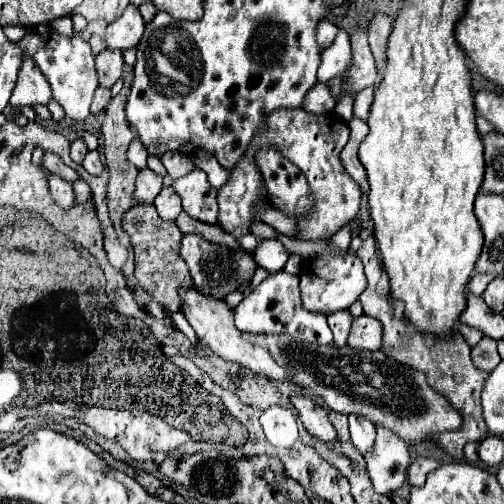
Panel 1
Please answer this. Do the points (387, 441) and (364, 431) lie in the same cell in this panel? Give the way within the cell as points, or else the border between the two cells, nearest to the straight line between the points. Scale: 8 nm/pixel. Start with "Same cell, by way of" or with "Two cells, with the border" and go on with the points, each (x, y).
Two cells, with the border (363, 455), (369, 454), (371, 452), (371, 449), (373, 448), (375, 438), (375, 425)

